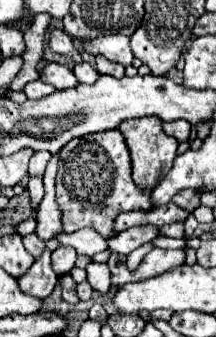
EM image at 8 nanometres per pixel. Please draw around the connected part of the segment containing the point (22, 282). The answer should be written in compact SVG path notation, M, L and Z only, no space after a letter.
M45 250L43 256L35 260L35 264L27 270L27 274L23 274L23 278L17 278L17 284L23 290L23 294L29 294L41 300L47 298L53 286L57 284L57 274L51 268L51 252Z

